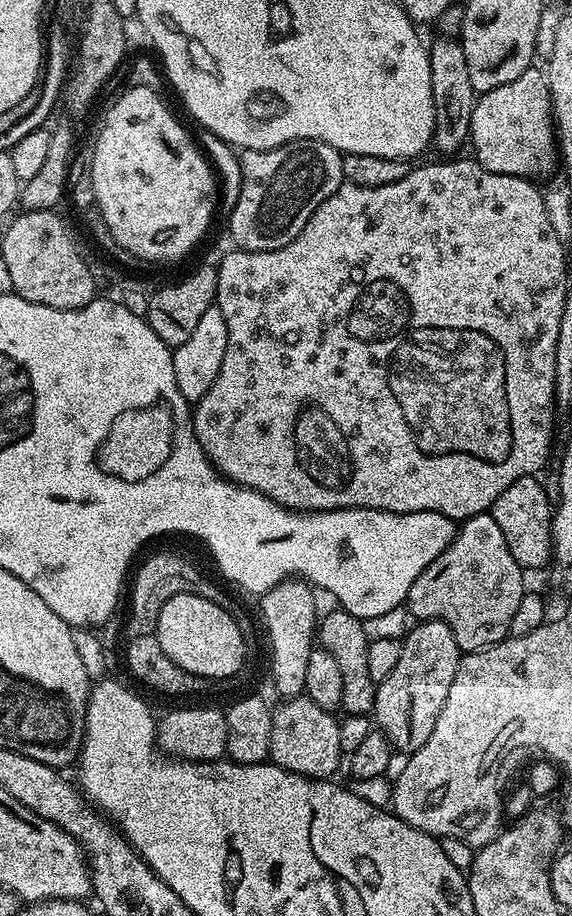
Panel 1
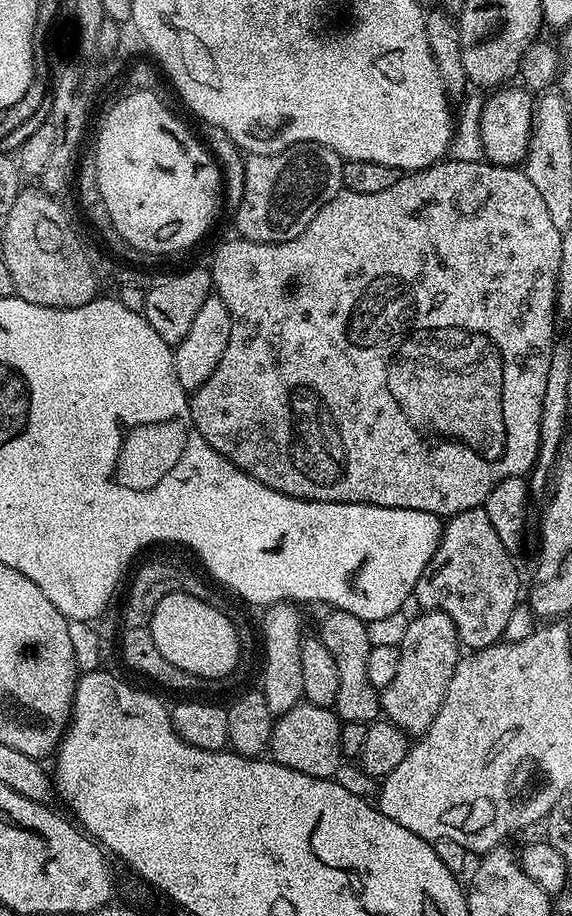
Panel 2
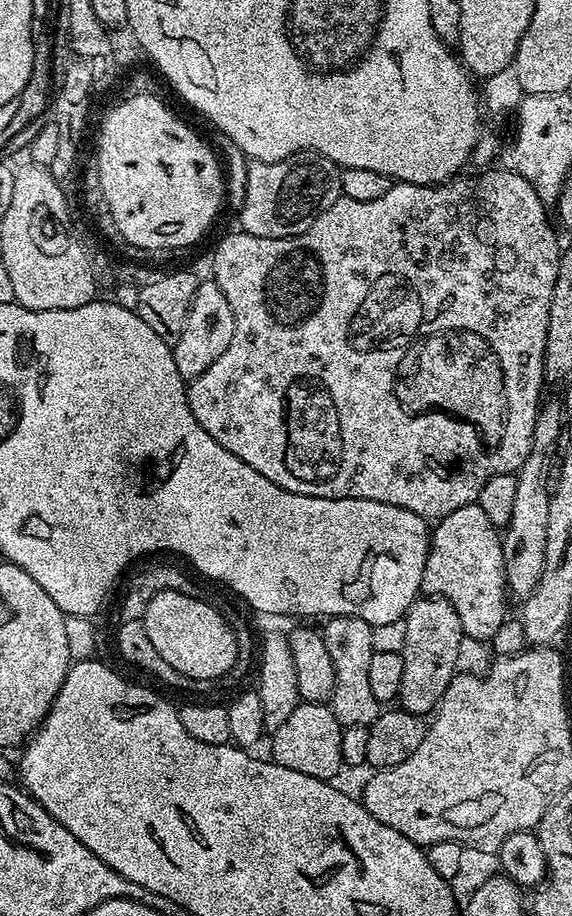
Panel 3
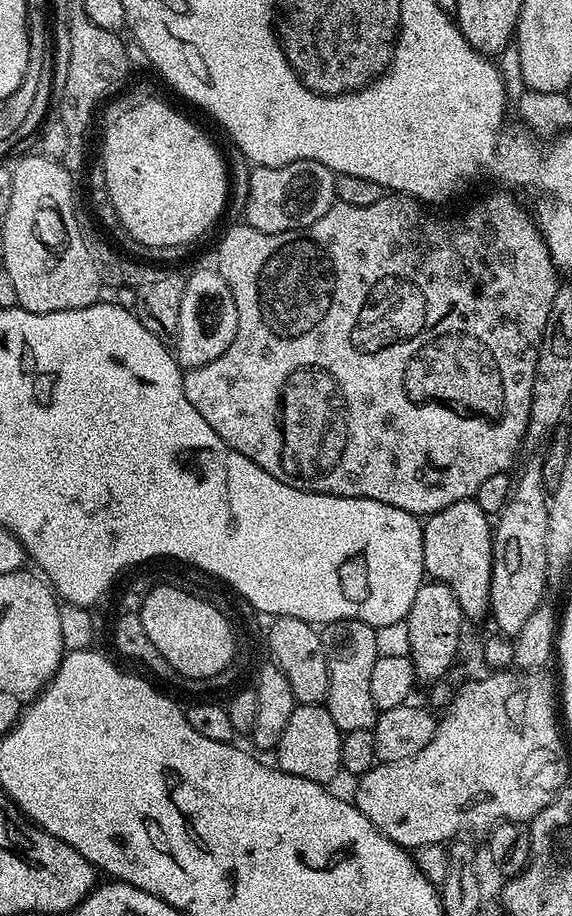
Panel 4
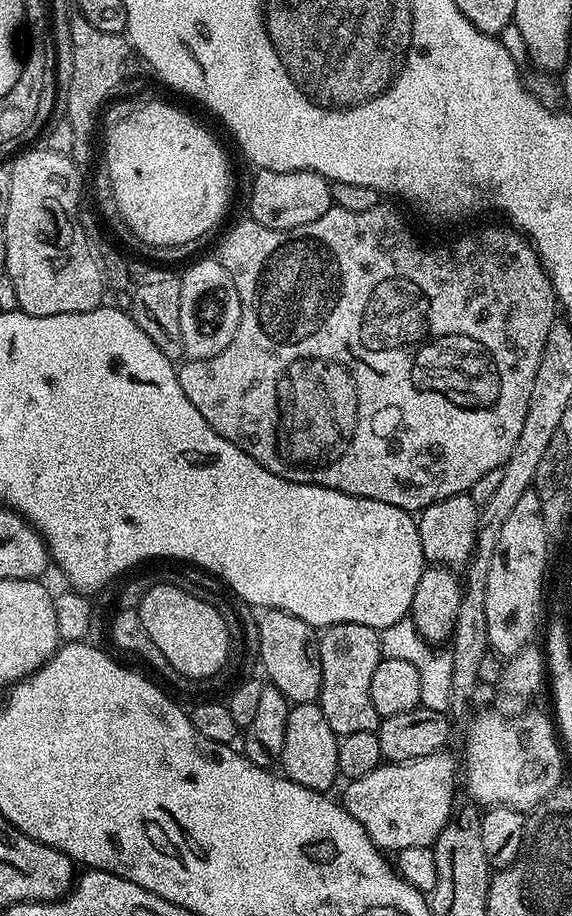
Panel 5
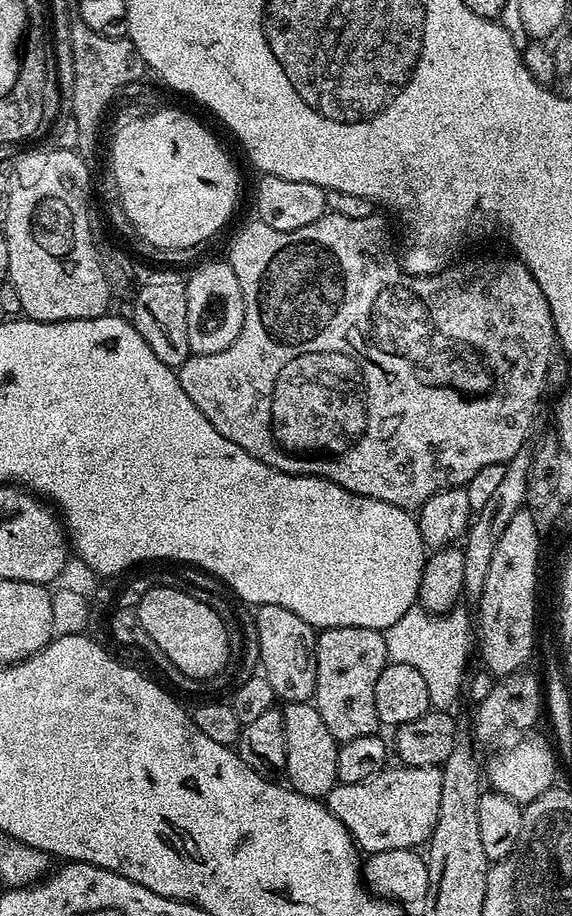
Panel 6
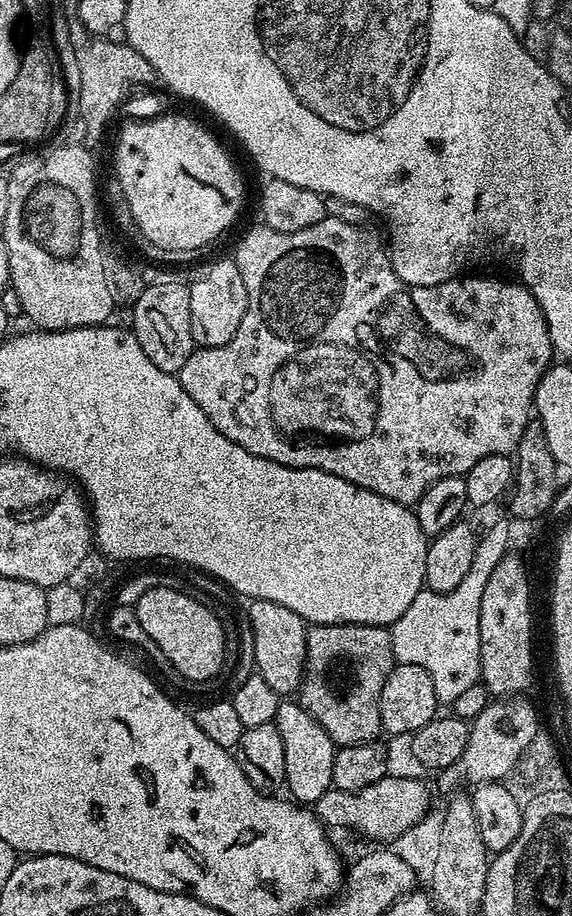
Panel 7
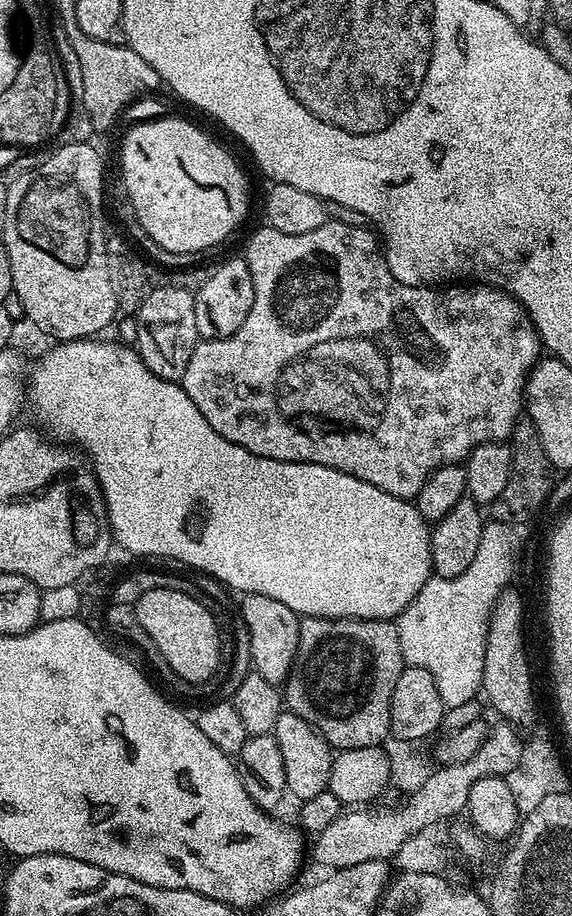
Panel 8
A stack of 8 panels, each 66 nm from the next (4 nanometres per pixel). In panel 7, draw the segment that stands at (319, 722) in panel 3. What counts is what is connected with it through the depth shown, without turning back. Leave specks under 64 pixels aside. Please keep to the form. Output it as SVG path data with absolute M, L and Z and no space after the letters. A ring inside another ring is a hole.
M281 699L274 723L278 734L282 734L282 751L286 754L284 782L287 795L301 806L315 805L316 800L322 798L322 794L326 794L332 787L334 758L338 745L295 699Z

